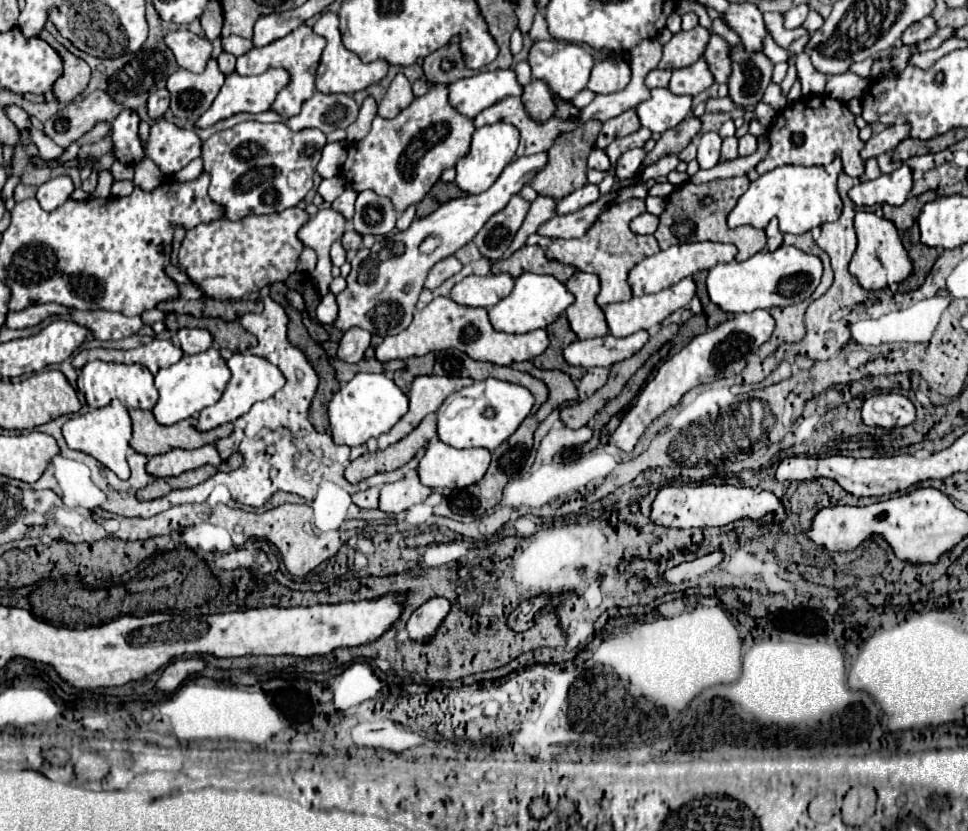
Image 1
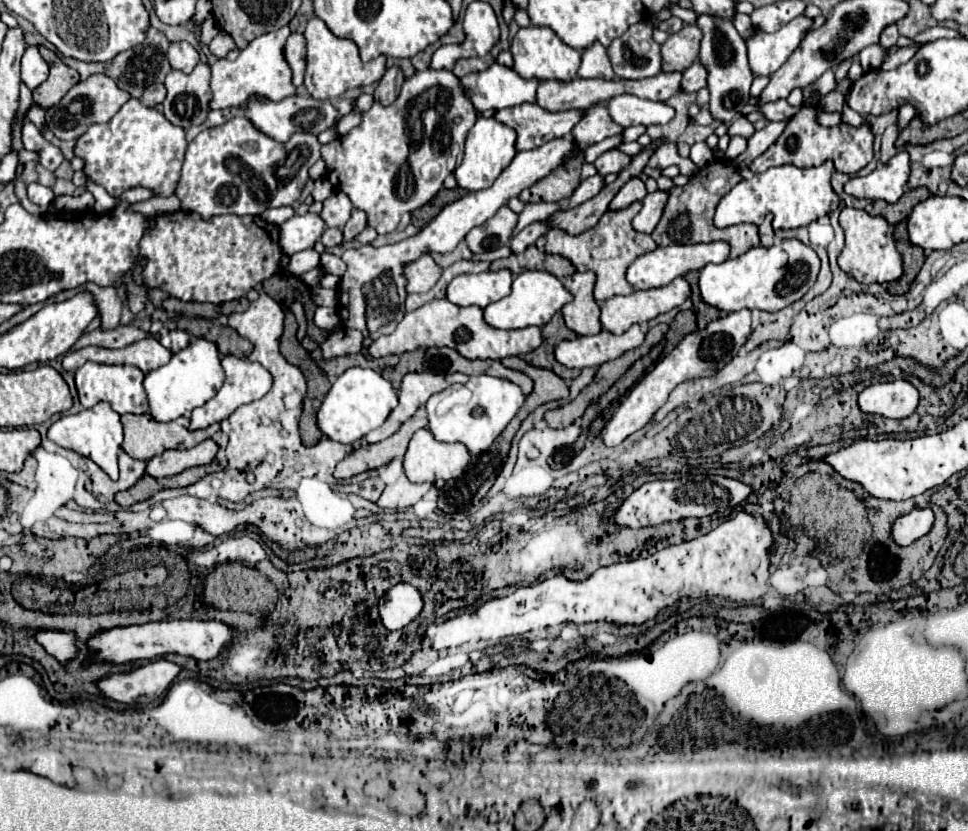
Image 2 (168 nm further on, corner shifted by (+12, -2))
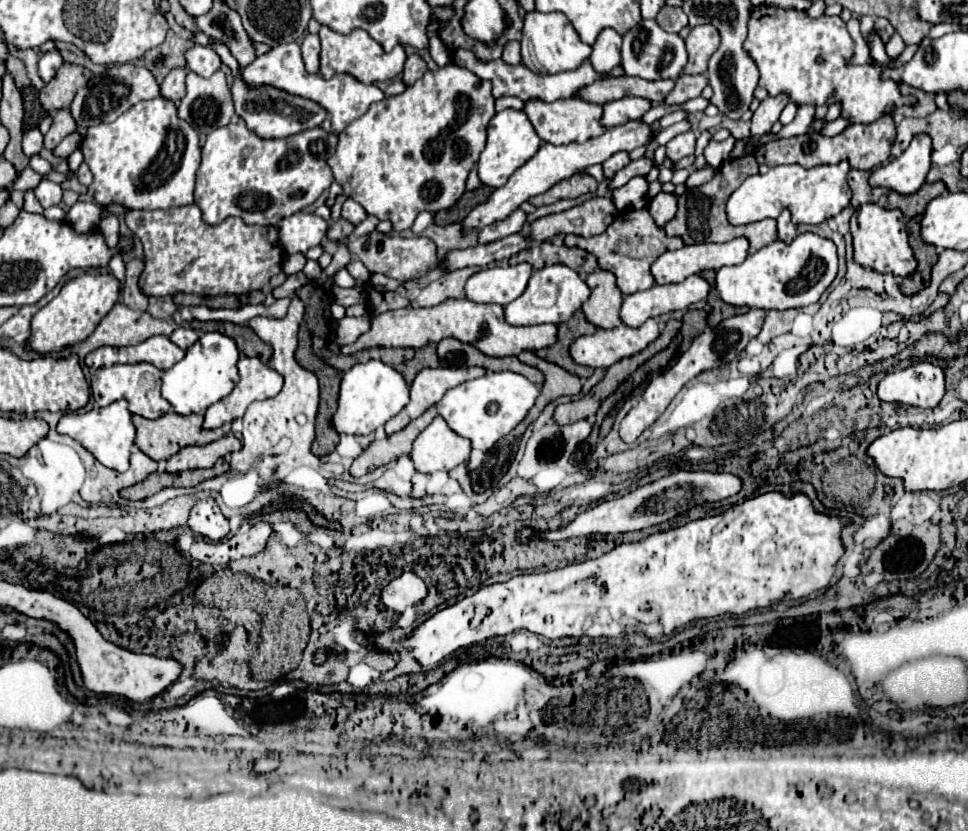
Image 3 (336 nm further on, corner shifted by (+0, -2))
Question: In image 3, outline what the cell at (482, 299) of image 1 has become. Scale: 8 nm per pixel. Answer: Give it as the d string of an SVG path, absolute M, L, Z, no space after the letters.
M519 263L515 267L491 267L469 277L465 285L467 299L473 303L499 303L515 301L527 287L531 265Z

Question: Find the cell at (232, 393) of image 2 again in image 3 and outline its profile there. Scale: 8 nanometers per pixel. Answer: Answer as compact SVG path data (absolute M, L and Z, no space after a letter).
M241 355L237 369L241 375L239 383L235 385L231 395L213 403L207 409L205 421L203 421L205 429L217 429L223 423L231 423L235 419L241 419L245 409L253 401L275 397L283 387L283 377L275 369L271 369L269 365L261 363L255 357Z

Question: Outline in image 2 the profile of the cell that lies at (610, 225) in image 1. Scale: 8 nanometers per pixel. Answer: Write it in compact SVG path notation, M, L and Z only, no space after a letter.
M633 203L631 207L627 207L623 211L607 211L593 229L589 229L577 237L571 237L569 233L565 233L561 229L549 229L545 251L567 257L577 267L577 271L593 271L597 275L597 283L595 283L597 303L603 303L605 299L609 299L613 295L629 295L629 293L633 293L633 287L625 279L627 267L639 255L645 255L657 247L657 243L651 239L651 235L637 233L631 227L631 221L639 213L639 209L641 209L641 203Z

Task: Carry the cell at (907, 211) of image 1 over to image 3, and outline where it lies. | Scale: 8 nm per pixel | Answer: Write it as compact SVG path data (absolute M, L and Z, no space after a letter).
M937 181L937 183L925 183L917 193L913 195L901 195L901 193L895 193L891 191L889 197L887 197L887 209L901 209L901 213L911 219L915 215L921 215L927 207L927 203L935 197L939 197L943 191L945 191L945 183L943 181Z

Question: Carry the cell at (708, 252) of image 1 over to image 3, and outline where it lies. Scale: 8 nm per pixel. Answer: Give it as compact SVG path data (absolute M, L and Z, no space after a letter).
M737 237L733 241L727 243L703 243L703 245L687 245L681 247L677 251L665 251L653 265L651 265L651 275L655 279L657 285L665 285L665 283L681 283L685 281L689 275L701 273L705 269L721 269L725 265L739 265L745 261L747 257L747 249L749 243L743 237Z

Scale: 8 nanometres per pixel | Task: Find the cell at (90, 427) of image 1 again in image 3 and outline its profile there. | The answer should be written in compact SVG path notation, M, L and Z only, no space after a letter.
M125 399L115 401L107 407L95 407L89 413L65 413L57 425L57 431L79 441L105 467L115 471L129 469L129 449L135 441L135 427Z

